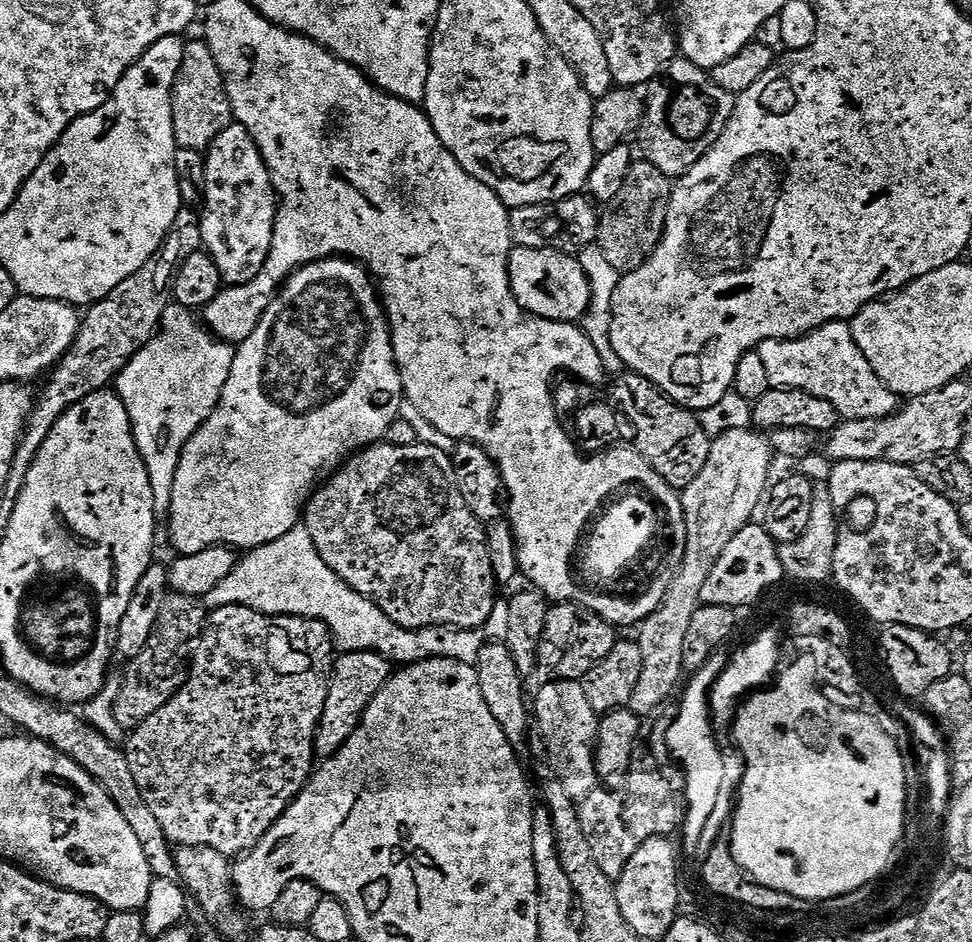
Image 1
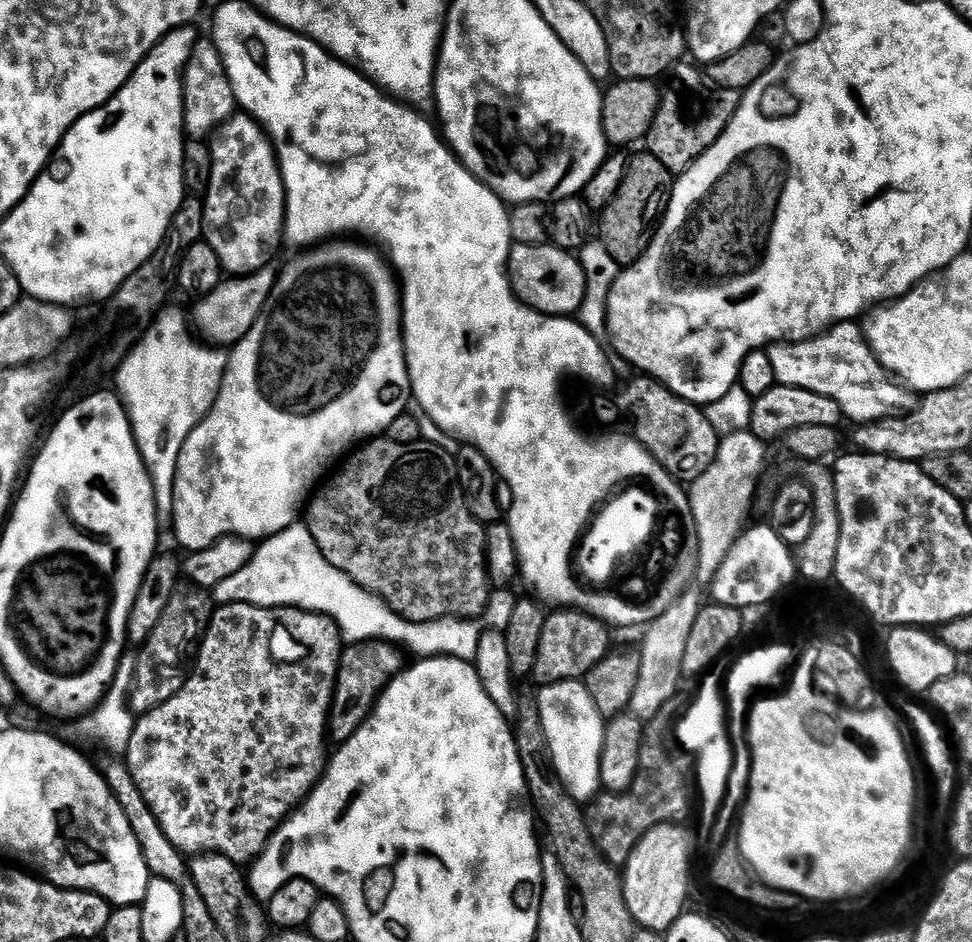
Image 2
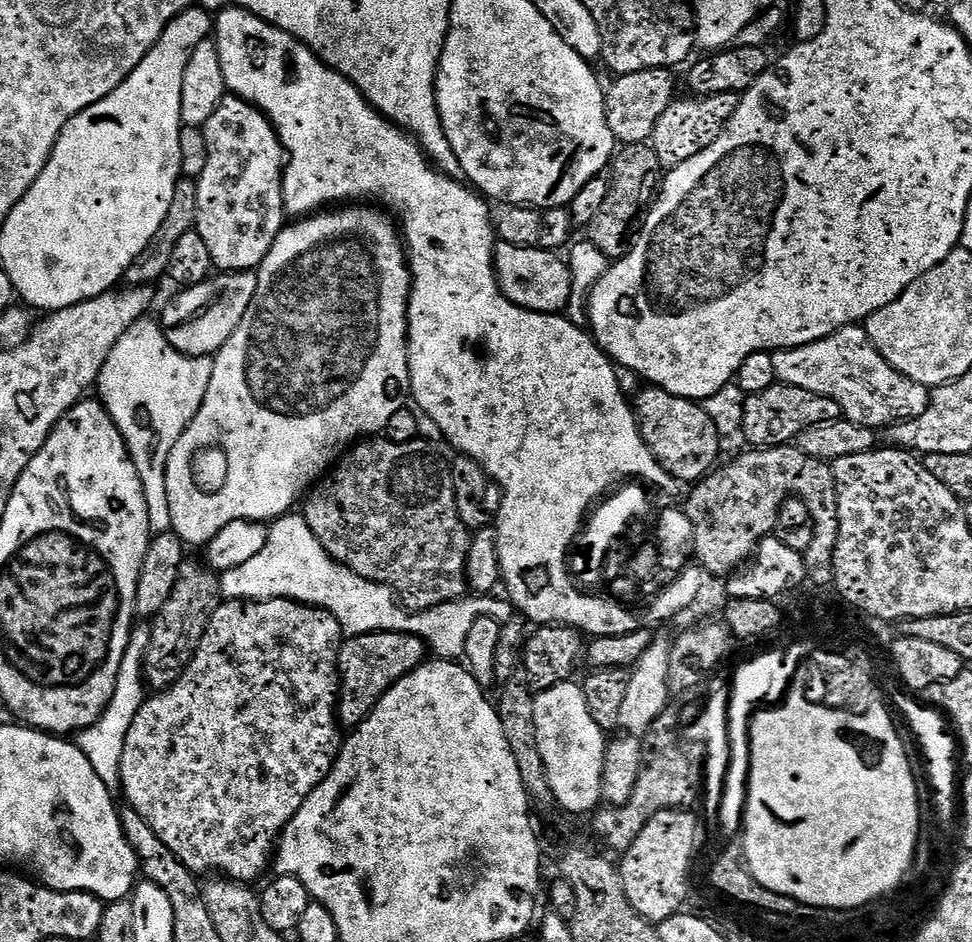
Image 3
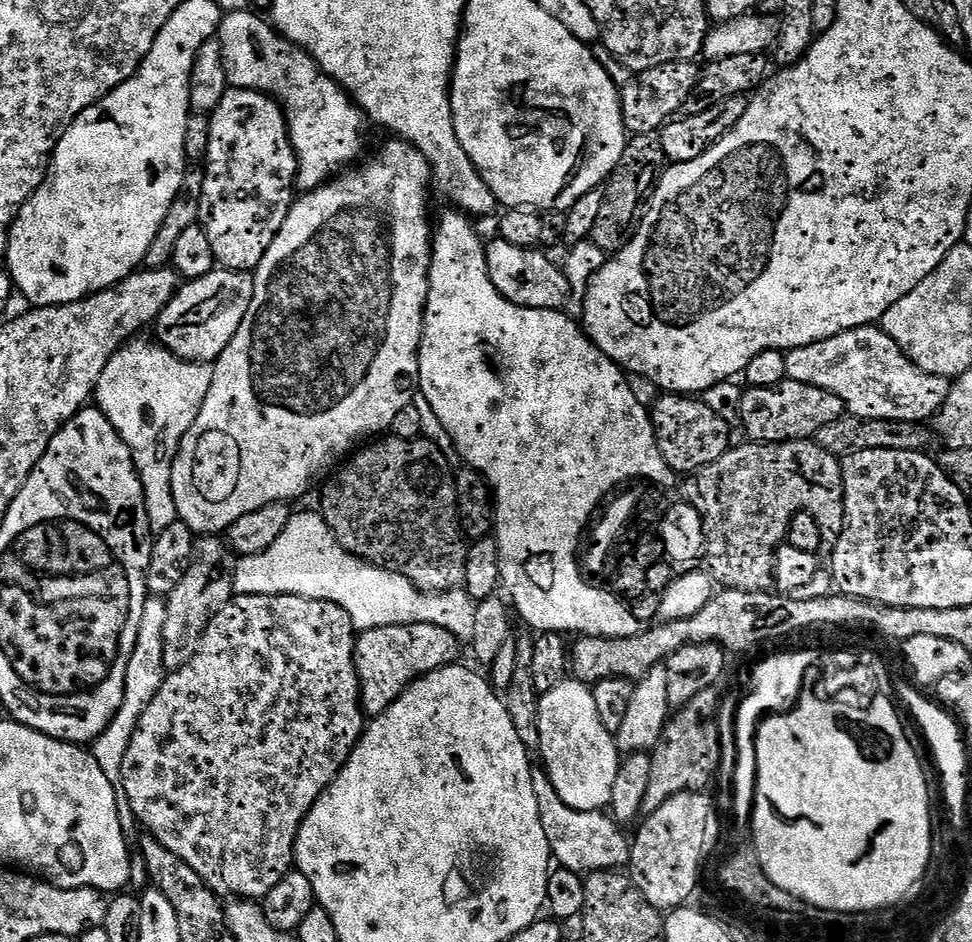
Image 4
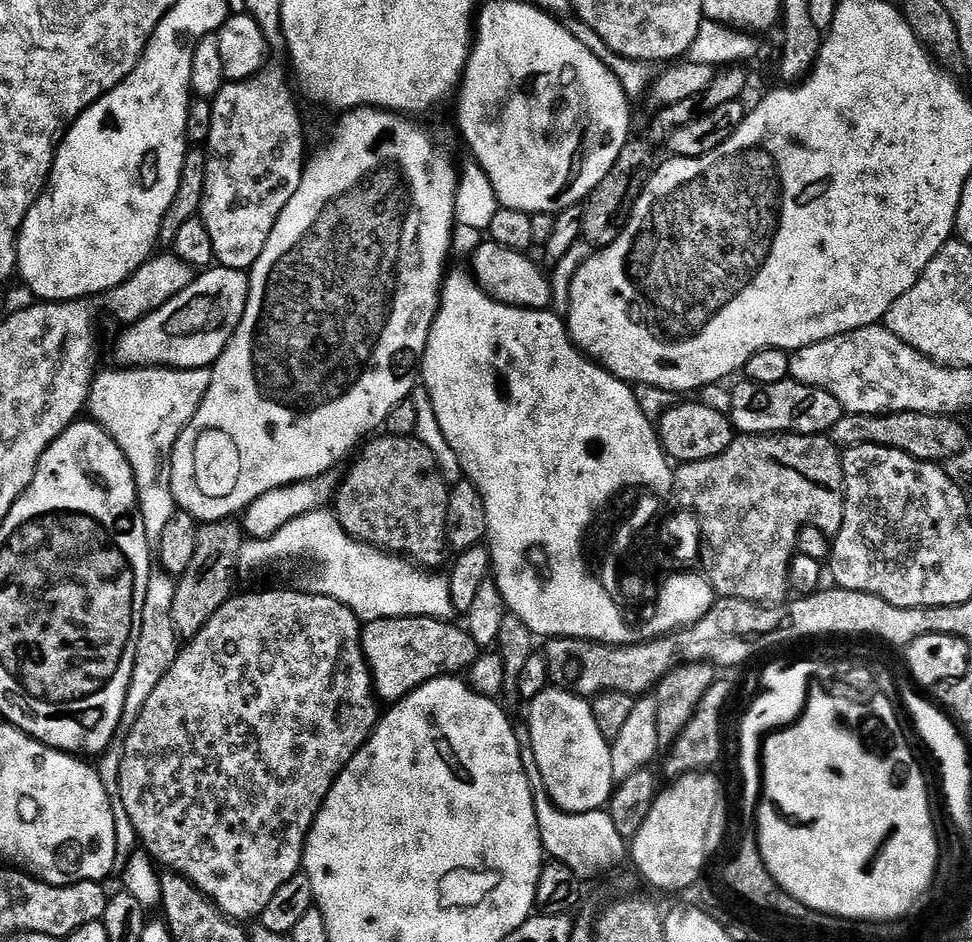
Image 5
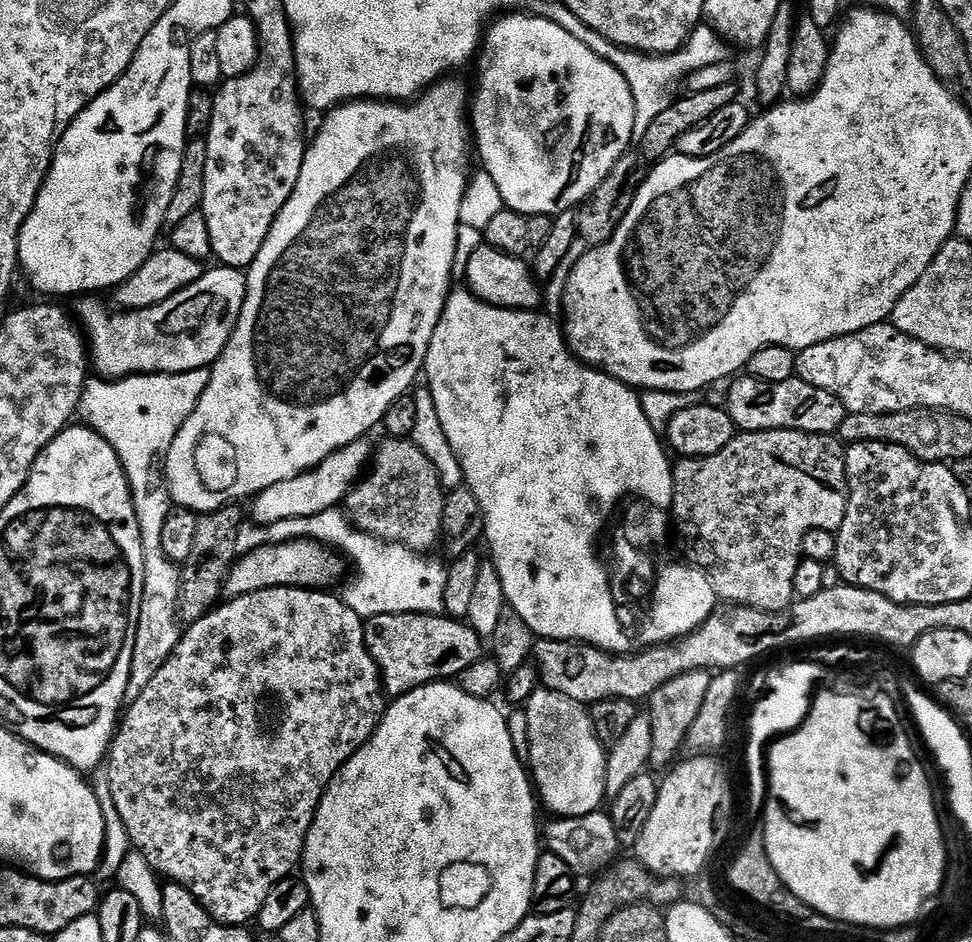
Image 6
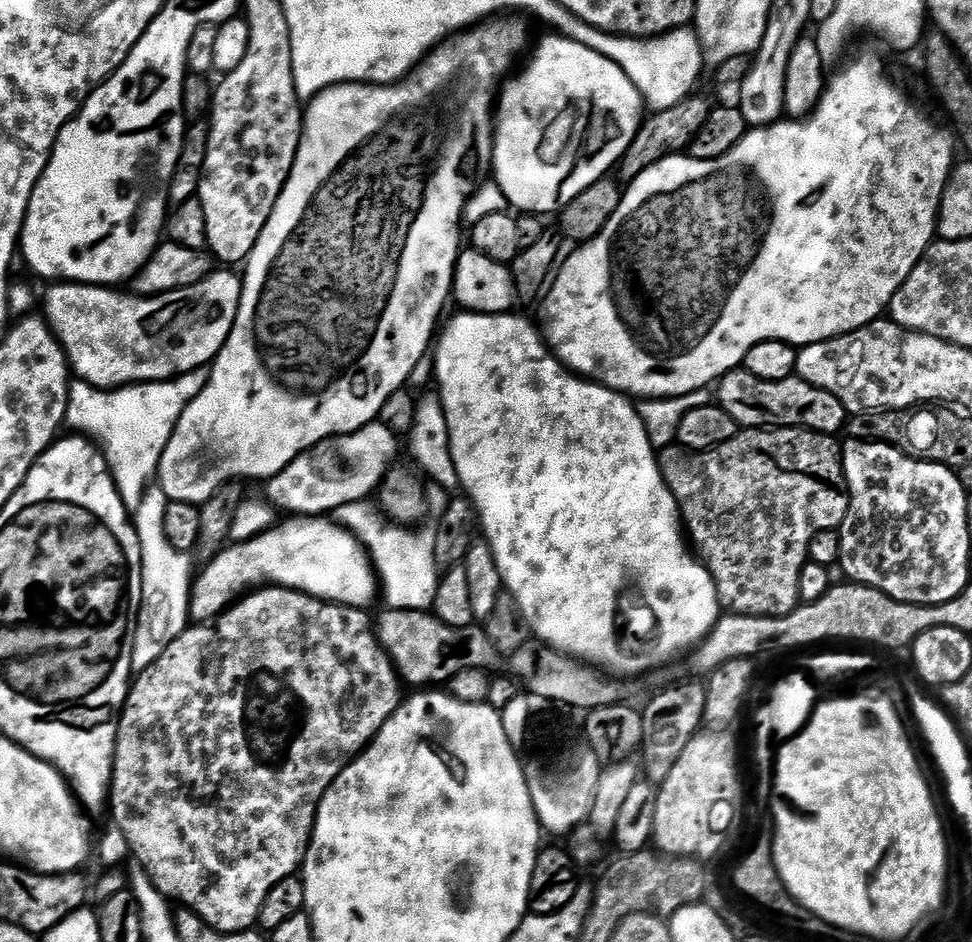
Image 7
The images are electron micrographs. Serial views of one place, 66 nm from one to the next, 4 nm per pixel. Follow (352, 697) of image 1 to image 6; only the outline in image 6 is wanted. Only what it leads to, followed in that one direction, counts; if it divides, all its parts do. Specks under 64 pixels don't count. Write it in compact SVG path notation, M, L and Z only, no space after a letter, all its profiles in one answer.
M403 612L367 617L364 641L378 667L384 691L395 698L416 688L459 678L474 662L485 659L485 641L460 618L430 612Z

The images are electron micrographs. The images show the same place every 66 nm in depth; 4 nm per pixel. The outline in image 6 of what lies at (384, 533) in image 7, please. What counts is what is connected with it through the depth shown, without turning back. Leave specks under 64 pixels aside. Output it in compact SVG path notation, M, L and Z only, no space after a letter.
M339 507L301 520L287 521L287 528L289 537L307 538L331 546L356 563L356 577L345 586L342 599L362 618L403 612L438 614L438 600L444 600L444 595L440 592L440 576L428 576L427 555L401 544L388 544L369 532L360 531Z

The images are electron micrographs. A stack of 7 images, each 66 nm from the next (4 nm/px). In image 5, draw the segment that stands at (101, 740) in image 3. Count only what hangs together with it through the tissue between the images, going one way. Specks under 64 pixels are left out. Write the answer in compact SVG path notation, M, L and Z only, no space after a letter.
M167 574L149 576L148 587L143 589L142 611L138 616L138 635L134 640L132 677L128 682L128 693L124 703L123 719L125 721L131 722L138 718L142 706L146 706L146 698L154 694L154 686L162 682L166 670L170 670L170 666L176 661L178 644L175 642L178 641L178 636L172 627L171 617L175 593L176 580Z

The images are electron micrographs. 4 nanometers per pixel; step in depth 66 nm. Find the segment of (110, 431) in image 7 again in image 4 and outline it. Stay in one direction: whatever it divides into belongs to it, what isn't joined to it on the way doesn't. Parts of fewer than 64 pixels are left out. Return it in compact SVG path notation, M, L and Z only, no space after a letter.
M144 338L133 339L110 358L106 370L102 370L96 383L94 404L112 423L122 442L132 452L132 462L136 465L136 473L144 487L144 505L149 525L159 530L170 526L178 519L172 489L172 460L176 457L176 449L180 447L181 438L196 420L202 402L210 390L213 365L208 362L180 360L167 348L161 348L159 343L147 344L140 339Z

